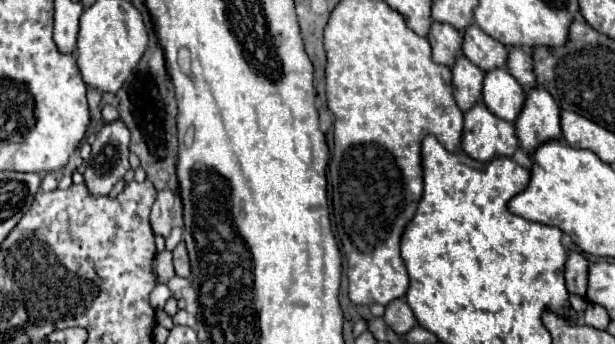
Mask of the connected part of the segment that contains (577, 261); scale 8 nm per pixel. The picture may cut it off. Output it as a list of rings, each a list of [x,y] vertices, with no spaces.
[[[577,252],[567,254],[565,284],[567,284],[567,290],[571,294],[585,296],[585,292],[587,292],[587,268],[589,268],[589,262],[581,254],[577,254]]]

